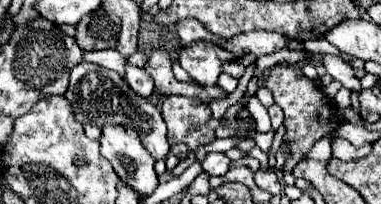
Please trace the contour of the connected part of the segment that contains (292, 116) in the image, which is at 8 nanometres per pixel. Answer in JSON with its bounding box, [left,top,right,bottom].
[263,65,339,173]

